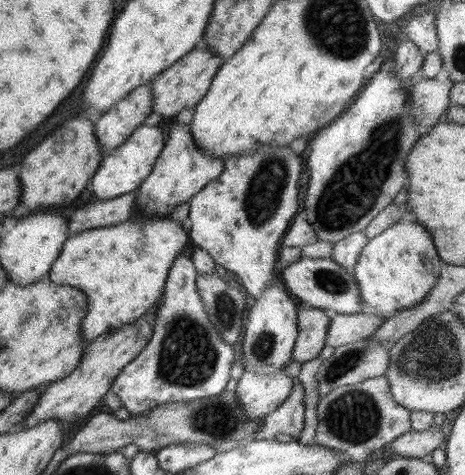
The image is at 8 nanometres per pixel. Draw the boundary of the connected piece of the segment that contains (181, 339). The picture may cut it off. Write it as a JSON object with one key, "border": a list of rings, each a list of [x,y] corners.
{"border":[[[180,254],[170,267],[165,287],[162,290],[161,305],[154,311],[154,332],[146,346],[130,361],[114,379],[110,391],[119,398],[130,414],[148,414],[153,408],[165,402],[190,402],[208,399],[222,393],[231,379],[231,366],[234,364],[234,348],[218,334],[208,318],[204,301],[198,292],[196,267],[191,258]]]}

